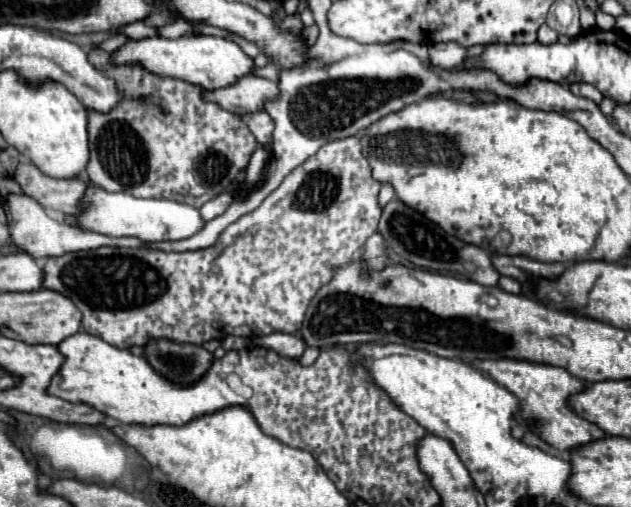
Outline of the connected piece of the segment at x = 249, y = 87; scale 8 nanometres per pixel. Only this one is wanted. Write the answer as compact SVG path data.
M242 77L228 87L202 89L202 101L216 103L222 109L238 115L260 111L264 99L272 99L276 95L278 95L276 83L260 77Z

